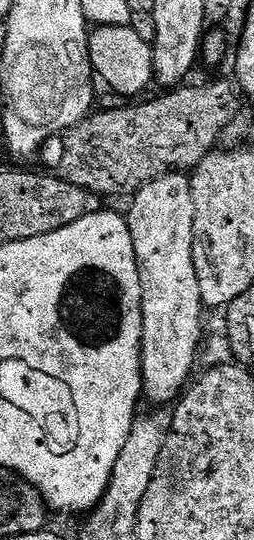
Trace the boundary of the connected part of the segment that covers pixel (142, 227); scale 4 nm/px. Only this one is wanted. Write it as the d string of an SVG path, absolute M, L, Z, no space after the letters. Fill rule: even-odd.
M174 171L147 183L132 194L133 206L127 212L131 239L143 287L143 339L141 340L141 383L146 398L165 405L176 402L194 376L197 352L201 349L201 292L193 258L195 231L195 195L192 180L184 172Z

